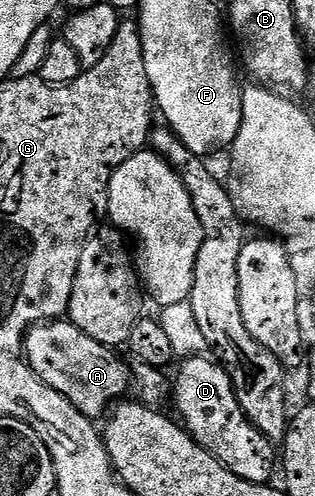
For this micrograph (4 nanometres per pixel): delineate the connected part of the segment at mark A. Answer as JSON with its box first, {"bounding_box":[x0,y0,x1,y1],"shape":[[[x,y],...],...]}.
{"bounding_box":[22,321,133,421],"shape":[[[70,321],[36,323],[28,331],[22,350],[27,351],[25,362],[35,370],[39,380],[46,387],[52,387],[64,395],[82,415],[92,421],[98,420],[103,410],[106,412],[112,404],[122,400],[126,396],[123,394],[129,391],[133,383],[130,370],[126,365],[124,367],[112,348],[93,341],[93,337],[77,329],[77,325]]]}

